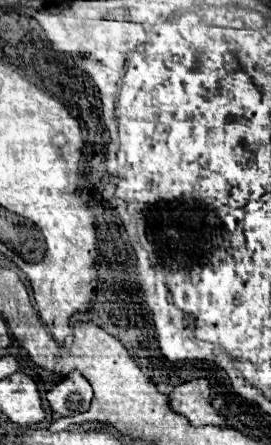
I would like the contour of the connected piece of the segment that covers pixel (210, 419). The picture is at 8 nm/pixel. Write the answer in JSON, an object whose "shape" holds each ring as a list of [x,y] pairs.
{"shape":[[[198,378],[186,384],[180,384],[170,394],[170,406],[174,412],[186,416],[194,426],[228,426],[226,418],[212,410],[210,404],[210,382],[206,378]]]}

